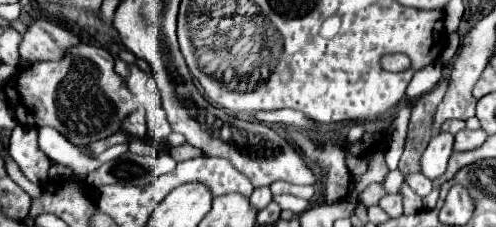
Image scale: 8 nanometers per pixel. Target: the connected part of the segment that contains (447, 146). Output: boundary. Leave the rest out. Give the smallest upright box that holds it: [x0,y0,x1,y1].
[421,132,453,180]

